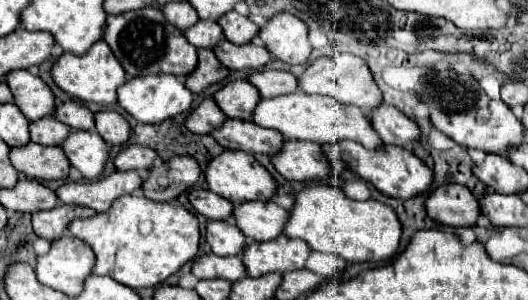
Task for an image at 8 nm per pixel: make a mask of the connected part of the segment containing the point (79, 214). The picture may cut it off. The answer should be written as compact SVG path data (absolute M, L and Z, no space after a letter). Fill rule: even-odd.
M59 205L59 207L49 209L49 211L33 213L31 225L39 237L43 237L47 241L55 241L67 231L69 221L91 217L93 213L95 213L93 209L81 207L81 205Z

